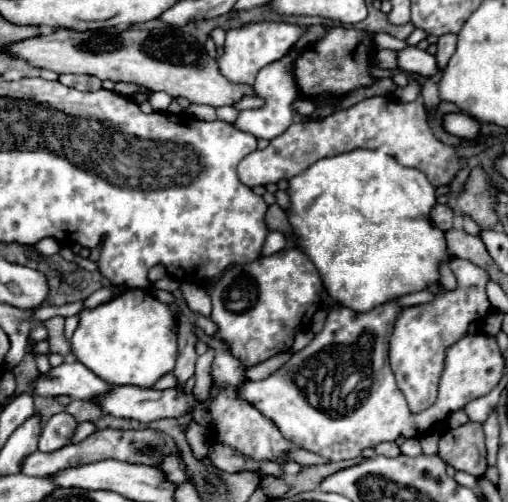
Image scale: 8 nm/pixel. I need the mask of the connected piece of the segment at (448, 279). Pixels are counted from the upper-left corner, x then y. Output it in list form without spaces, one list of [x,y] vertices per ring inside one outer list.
[[[448,262],[440,263],[439,272],[441,275],[441,283],[447,290],[453,290],[457,286],[456,278],[449,268]]]

